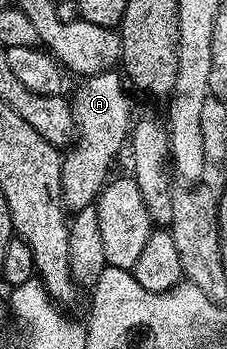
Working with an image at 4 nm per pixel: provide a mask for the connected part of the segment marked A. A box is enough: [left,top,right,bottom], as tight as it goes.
[62,70,132,212]

